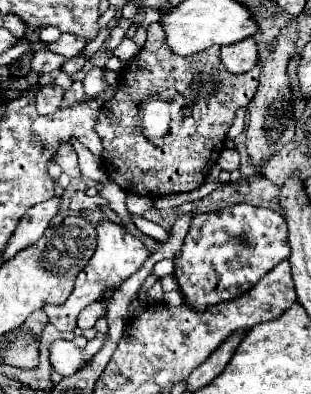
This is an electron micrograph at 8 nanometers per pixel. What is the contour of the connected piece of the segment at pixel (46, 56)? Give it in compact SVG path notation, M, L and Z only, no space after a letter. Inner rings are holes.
M38 50L32 60L30 60L30 68L28 72L34 72L34 74L44 74L44 72L52 72L52 70L58 70L62 66L64 58L50 52L50 50Z

